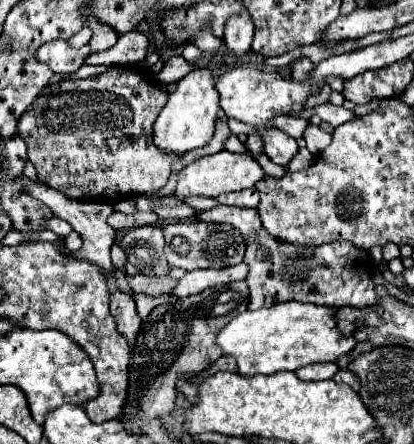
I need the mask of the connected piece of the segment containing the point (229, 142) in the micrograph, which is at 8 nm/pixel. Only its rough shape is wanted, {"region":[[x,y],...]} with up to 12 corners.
{"region":[[230,134],[224,142],[224,150],[250,154],[250,150]]}

